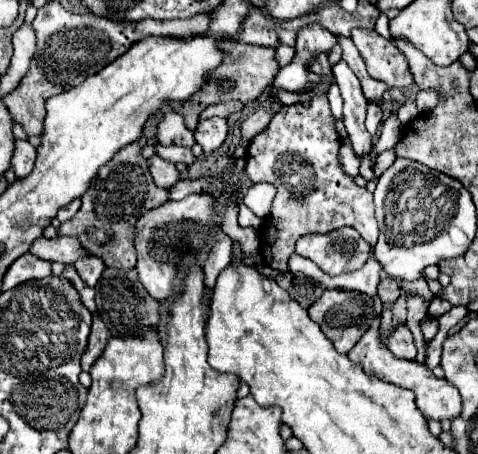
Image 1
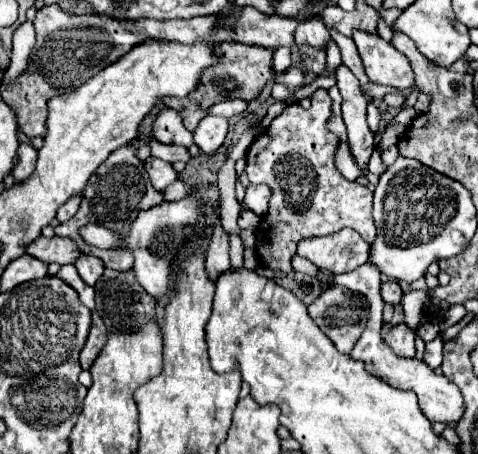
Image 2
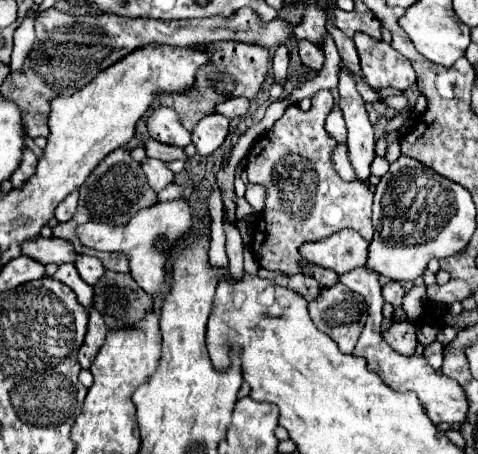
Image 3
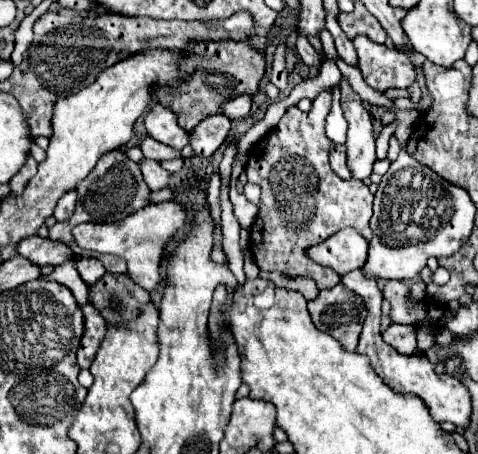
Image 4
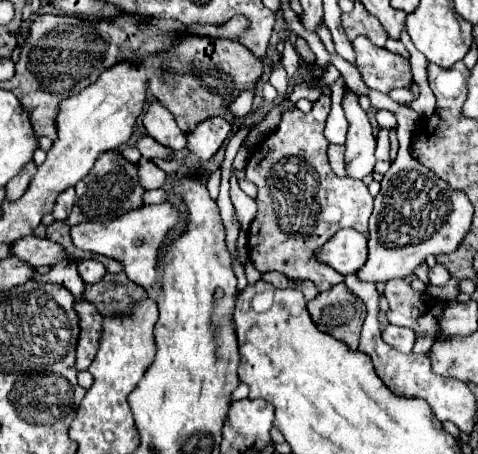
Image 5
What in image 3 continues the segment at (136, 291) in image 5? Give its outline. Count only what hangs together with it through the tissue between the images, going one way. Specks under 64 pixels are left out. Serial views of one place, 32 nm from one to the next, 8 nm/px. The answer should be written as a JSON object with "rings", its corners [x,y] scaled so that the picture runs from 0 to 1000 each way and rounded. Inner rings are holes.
{"rings":[[[222,599],[197,626],[197,678],[218,696],[226,722],[268,722],[318,678],[318,652],[276,608]]]}

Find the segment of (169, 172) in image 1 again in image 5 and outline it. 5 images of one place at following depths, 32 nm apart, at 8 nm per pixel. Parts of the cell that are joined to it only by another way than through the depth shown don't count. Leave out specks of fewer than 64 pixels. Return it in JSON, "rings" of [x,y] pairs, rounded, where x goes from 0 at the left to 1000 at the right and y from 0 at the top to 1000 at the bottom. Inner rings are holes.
{"rings":[[[293,348],[285,357],[289,366],[289,401],[301,419],[322,419],[322,414],[335,414],[343,401],[347,401],[347,379],[335,374],[331,366],[322,366],[314,352],[301,352]]]}

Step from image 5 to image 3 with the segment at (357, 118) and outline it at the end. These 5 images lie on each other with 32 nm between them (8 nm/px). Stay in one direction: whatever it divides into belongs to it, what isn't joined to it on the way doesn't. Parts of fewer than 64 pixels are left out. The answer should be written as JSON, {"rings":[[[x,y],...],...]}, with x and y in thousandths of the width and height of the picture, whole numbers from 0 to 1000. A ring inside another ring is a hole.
{"rings":[[[711,159],[707,203],[711,203],[711,242],[720,247],[720,264],[728,278],[724,322],[732,361],[749,396],[770,396],[774,361],[782,352],[782,286],[770,264],[762,220],[749,207],[736,167],[724,159]]]}

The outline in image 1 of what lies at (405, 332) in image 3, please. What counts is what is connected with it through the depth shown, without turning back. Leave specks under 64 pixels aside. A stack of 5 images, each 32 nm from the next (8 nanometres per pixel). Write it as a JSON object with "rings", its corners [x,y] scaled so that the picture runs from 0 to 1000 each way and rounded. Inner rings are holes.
{"rings":[[[837,714],[820,731],[812,731],[808,744],[803,744],[803,758],[833,789],[849,789],[849,793],[866,793],[870,789],[870,762],[866,762],[862,731],[845,714]]]}

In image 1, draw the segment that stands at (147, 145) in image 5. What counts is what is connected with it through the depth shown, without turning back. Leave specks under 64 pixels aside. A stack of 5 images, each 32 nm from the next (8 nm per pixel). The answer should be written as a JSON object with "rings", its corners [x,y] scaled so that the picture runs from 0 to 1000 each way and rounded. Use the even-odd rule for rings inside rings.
{"rings":[[[322,317],[322,339],[356,352],[356,357],[385,357],[385,361],[402,361],[406,357],[406,339],[397,335],[397,326],[385,322],[339,322],[339,317]]]}

